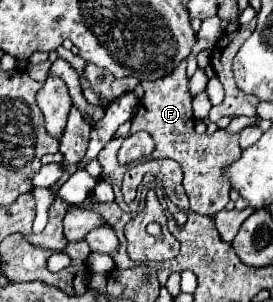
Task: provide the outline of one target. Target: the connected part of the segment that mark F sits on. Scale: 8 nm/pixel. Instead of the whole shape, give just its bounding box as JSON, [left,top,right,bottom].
[131,62,239,216]

